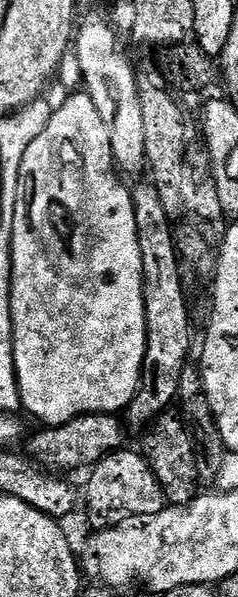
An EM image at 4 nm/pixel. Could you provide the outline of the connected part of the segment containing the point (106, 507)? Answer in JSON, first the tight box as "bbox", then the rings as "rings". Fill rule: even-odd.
{"bbox":[85,450,165,530],"rings":[[[120,450],[112,452],[109,456],[104,456],[98,464],[90,469],[91,477],[85,484],[85,512],[87,508],[87,520],[92,524],[92,529],[100,530],[117,526],[119,523],[125,523],[126,520],[135,517],[148,518],[157,514],[165,507],[165,497],[161,482],[153,474],[149,462],[138,451],[127,452]]]}

